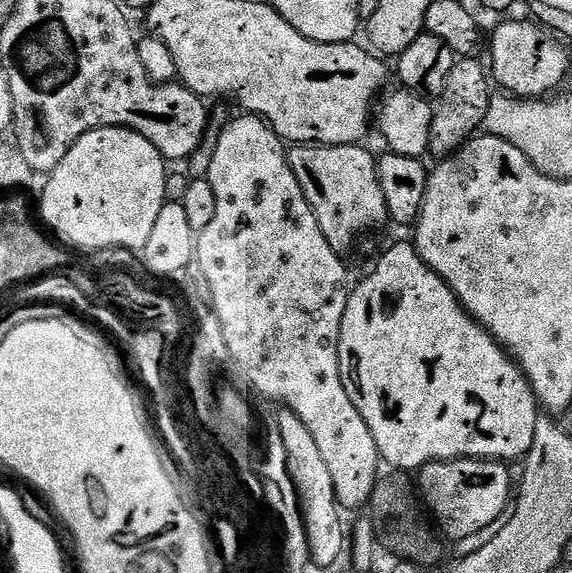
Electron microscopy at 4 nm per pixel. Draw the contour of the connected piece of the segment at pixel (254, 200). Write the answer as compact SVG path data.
M240 114L237 120L230 121L221 132L218 132L214 158L210 158L210 170L206 178L210 186L214 186L214 198L218 198L218 210L210 226L206 226L206 230L198 234L194 260L201 264L209 280L210 294L213 295L212 308L220 319L228 355L233 361L236 359L241 374L252 383L252 388L258 395L280 404L276 406L283 406L287 411L298 414L298 418L306 422L310 434L314 434L314 442L318 442L318 451L321 452L322 458L326 458L326 466L330 466L330 475L334 478L336 497L340 499L341 509L360 508L363 504L365 507L371 501L372 491L375 490L376 481L381 475L382 461L378 446L374 442L374 434L370 434L370 426L366 426L362 414L354 410L354 402L350 402L350 394L346 394L346 386L342 386L342 374L338 366L338 334L342 330L342 318L346 314L350 295L348 268L340 261L343 260L341 253L335 252L330 242L326 242L326 234L322 234L322 226L318 226L318 218L314 218L314 210L310 202L306 202L306 194L302 194L302 186L298 186L298 178L288 161L285 141L259 116Z

